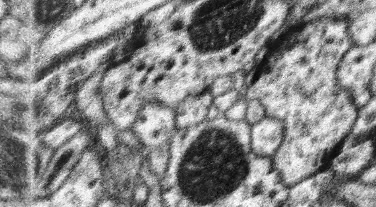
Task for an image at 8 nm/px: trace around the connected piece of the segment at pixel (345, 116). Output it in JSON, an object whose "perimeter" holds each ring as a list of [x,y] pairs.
{"perimeter":[[[336,16],[320,18],[306,26],[294,26],[280,40],[270,44],[270,56],[258,67],[256,78],[244,95],[249,104],[263,105],[266,116],[279,118],[286,124],[286,140],[273,160],[275,168],[283,176],[283,182],[291,188],[330,167],[338,149],[350,137],[356,120],[359,120],[360,108],[355,97],[340,84],[340,63],[355,46],[351,26],[348,19]]]}

